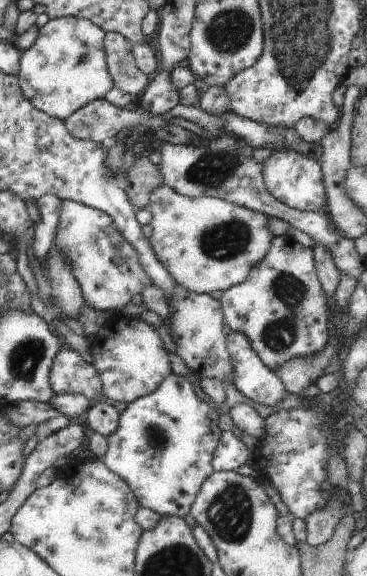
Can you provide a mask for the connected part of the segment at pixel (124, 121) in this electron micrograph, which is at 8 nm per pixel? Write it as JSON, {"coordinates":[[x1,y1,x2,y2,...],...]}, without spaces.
{"coordinates":[[97,100,83,106,80,110,77,110,74,114,71,114,69,118,64,121,68,134,71,134,73,138,77,138,83,141,93,141,102,145,104,149,113,146,113,140,115,136,120,135,123,128,137,127,144,125,149,130,156,131,159,128,166,127,170,124,173,117,170,119,164,118,163,115,151,115,140,110,138,107,130,109,118,108,107,102,107,100]]}

